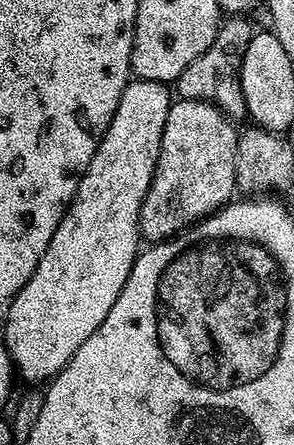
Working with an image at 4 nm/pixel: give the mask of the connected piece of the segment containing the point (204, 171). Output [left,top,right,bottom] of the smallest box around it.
[139,99,236,242]

